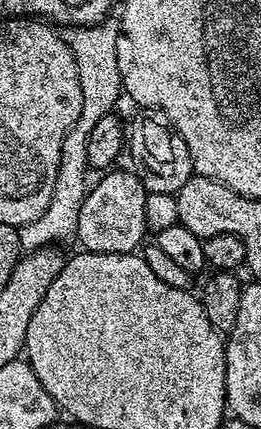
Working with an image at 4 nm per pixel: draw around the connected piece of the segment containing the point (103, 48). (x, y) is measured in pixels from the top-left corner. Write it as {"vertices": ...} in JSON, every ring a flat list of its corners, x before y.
{"vertices":[[113,19,100,21,97,25,74,25,64,30,65,42,69,45,71,55,75,59,75,67,79,71,79,87,83,93,83,103,79,107,79,117,75,119,71,131,67,131,63,139,59,175,55,179,55,191,51,191,51,203,47,203,47,211,43,211,39,219,20,226,22,250,36,251,53,247,61,243,57,241,65,241,68,237,70,240,76,234,79,207,83,207,83,199,91,188,91,170,87,155,91,130,95,127,95,123,99,123,99,119,103,119,103,115,114,112,113,104,123,97,117,54,120,34,120,24]]}

